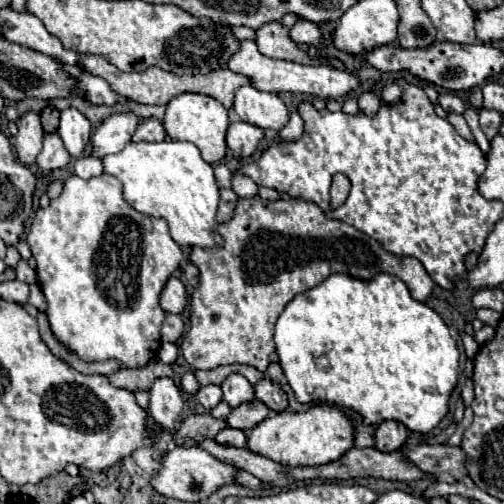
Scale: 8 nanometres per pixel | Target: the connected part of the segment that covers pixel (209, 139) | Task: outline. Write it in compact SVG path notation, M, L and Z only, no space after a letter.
M180 94L172 98L166 106L166 116L164 116L164 130L172 140L188 140L196 144L200 150L202 158L208 164L216 164L226 156L226 130L230 124L228 110L214 98L204 96L204 94Z

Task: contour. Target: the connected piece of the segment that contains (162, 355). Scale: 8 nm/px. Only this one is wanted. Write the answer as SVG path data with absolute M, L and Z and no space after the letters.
M164 342L160 352L158 352L158 358L164 362L164 364L172 364L176 360L176 354L178 354L178 346L172 344L172 342Z

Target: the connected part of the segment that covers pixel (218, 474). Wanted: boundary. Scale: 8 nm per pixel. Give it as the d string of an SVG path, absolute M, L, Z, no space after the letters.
M176 446L174 450L170 450L164 456L162 470L158 474L154 474L152 486L162 496L184 500L184 502L200 502L200 500L206 500L210 494L214 494L216 488L234 482L234 476L236 476L234 466L216 460L208 452L204 452L200 446L188 446L188 448Z

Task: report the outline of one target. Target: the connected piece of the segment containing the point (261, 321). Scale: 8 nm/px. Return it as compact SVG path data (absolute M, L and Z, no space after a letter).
M240 198L230 222L220 224L218 232L224 238L224 246L220 248L194 248L190 260L200 270L200 286L192 294L192 316L190 330L182 338L182 354L190 366L196 370L212 370L222 364L248 364L266 372L268 364L278 362L274 348L274 322L278 320L284 306L300 292L314 288L322 280L332 274L348 272L348 276L356 276L358 280L372 280L372 276L380 272L388 272L398 276L410 290L412 298L418 302L426 302L430 296L434 282L426 274L424 266L416 258L400 258L386 252L380 242L372 240L364 232L344 224L342 220L332 220L324 216L324 212L304 200L262 200L256 198Z

